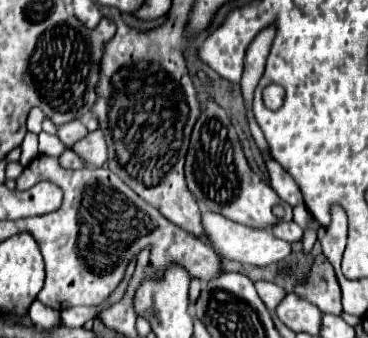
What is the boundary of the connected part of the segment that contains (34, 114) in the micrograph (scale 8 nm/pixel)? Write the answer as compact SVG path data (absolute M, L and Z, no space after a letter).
M34 107L34 109L30 109L30 113L28 113L28 121L26 121L26 125L28 125L28 131L32 131L32 133L40 133L42 131L42 111L38 109L38 107Z

